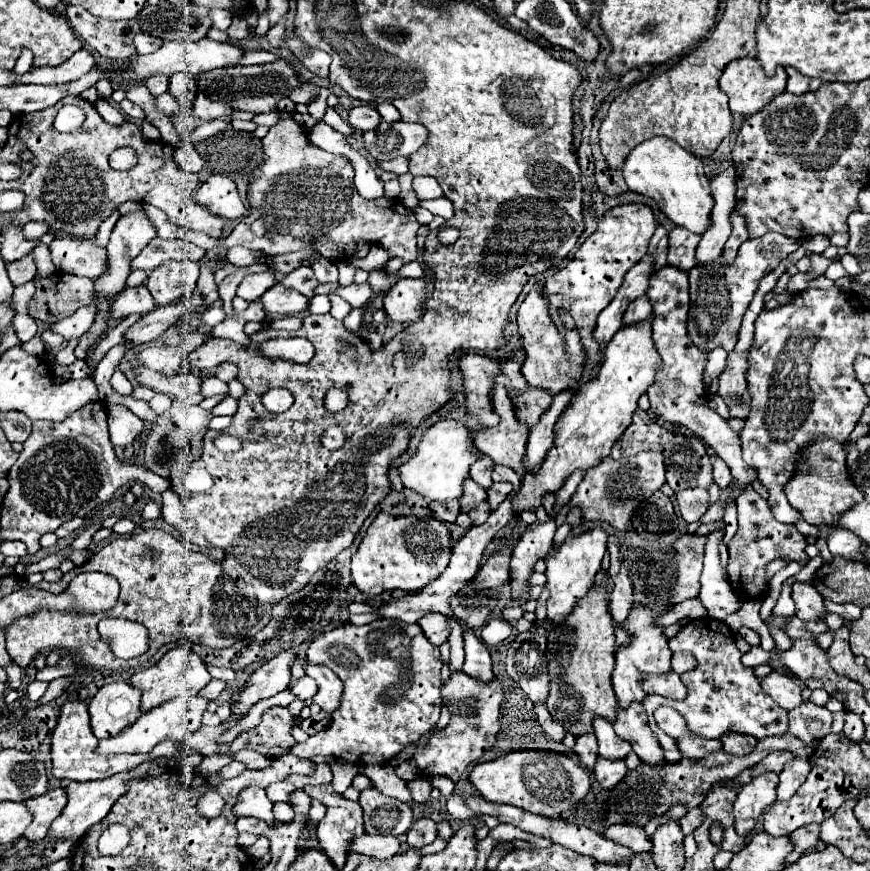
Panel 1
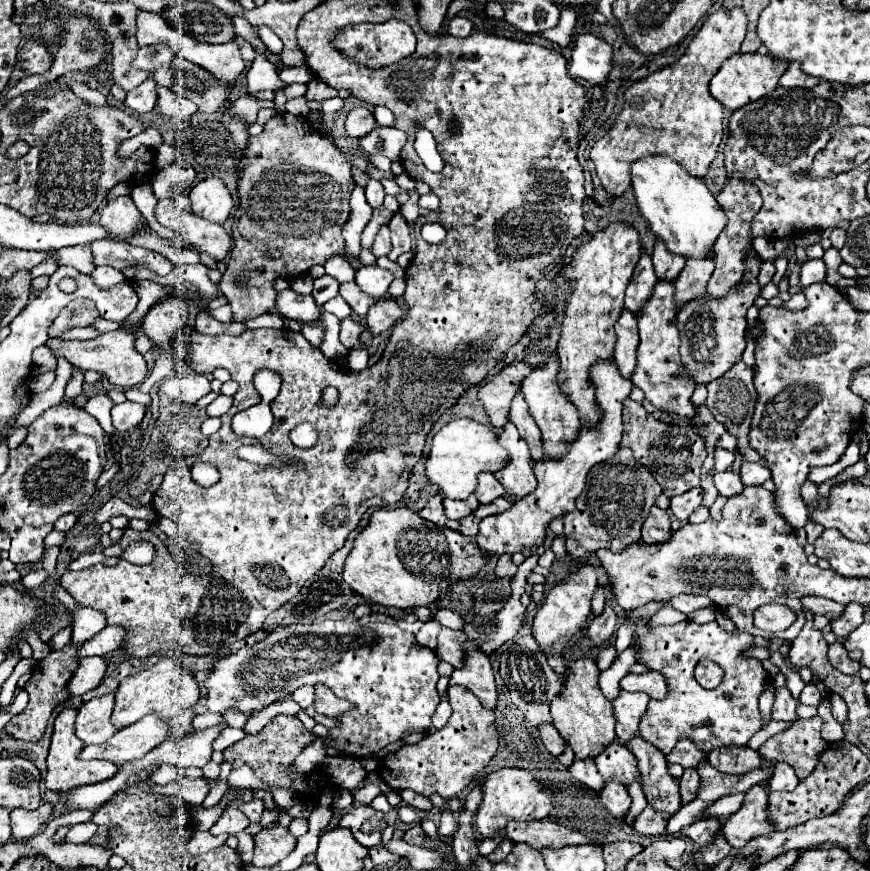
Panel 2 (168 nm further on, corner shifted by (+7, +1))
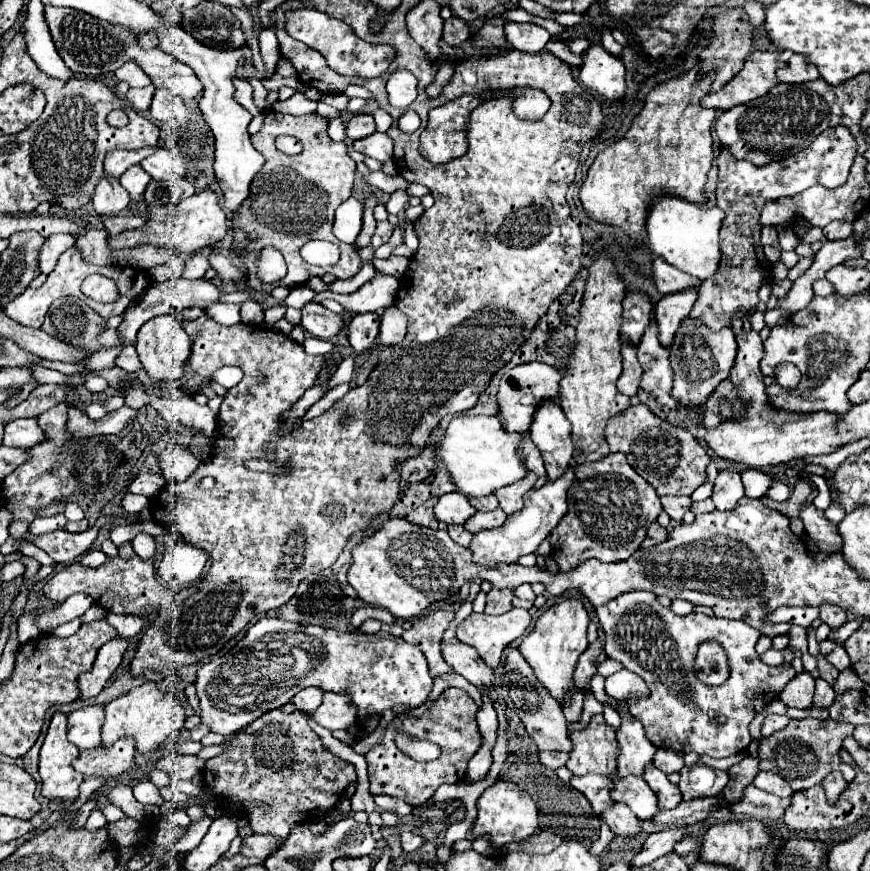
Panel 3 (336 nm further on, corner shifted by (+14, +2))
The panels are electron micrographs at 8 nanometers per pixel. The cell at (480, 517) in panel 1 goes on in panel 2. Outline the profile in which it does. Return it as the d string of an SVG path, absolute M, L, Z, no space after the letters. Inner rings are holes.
M470 514L470 516L466 516L466 518L462 518L462 522L460 522L460 532L462 534L468 534L468 536L476 536L476 532L478 532L478 524L480 524L480 518L476 518L474 514Z

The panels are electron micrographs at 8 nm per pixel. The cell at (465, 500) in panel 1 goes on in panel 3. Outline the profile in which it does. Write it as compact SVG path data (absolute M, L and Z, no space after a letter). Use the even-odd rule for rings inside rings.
M447 493L439 497L439 503L435 505L435 515L439 521L445 521L447 525L463 525L469 517L475 515L475 507L469 505L467 497L461 493Z

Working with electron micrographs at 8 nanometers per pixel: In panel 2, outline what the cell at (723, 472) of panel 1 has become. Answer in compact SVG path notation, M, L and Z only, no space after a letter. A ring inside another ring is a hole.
M726 470L726 472L716 472L714 474L714 486L718 488L720 496L734 496L736 492L742 492L742 480L738 474L734 474L732 470Z

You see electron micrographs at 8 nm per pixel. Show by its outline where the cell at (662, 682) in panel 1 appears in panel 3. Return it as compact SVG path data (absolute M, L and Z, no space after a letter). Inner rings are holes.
M621 669L605 679L605 693L607 697L613 697L617 701L627 701L631 697L649 695L649 687L645 687L645 681L641 677Z

